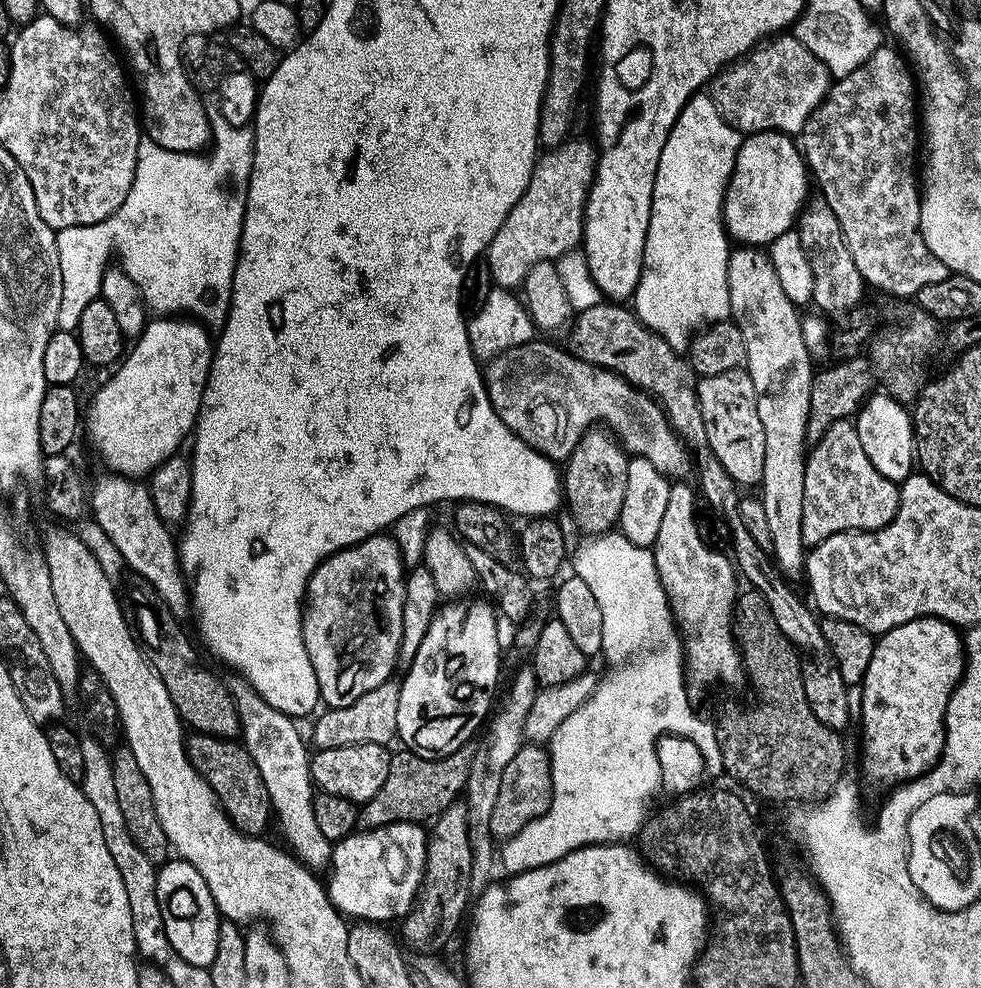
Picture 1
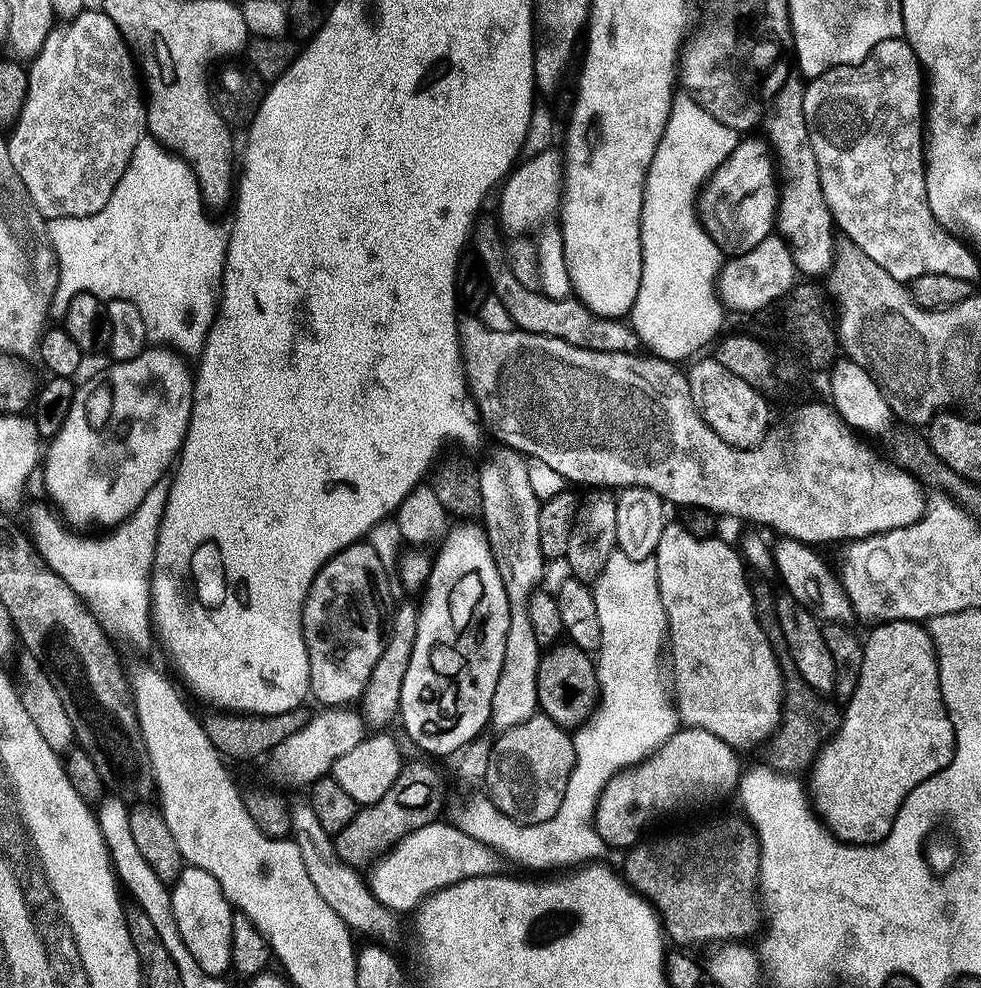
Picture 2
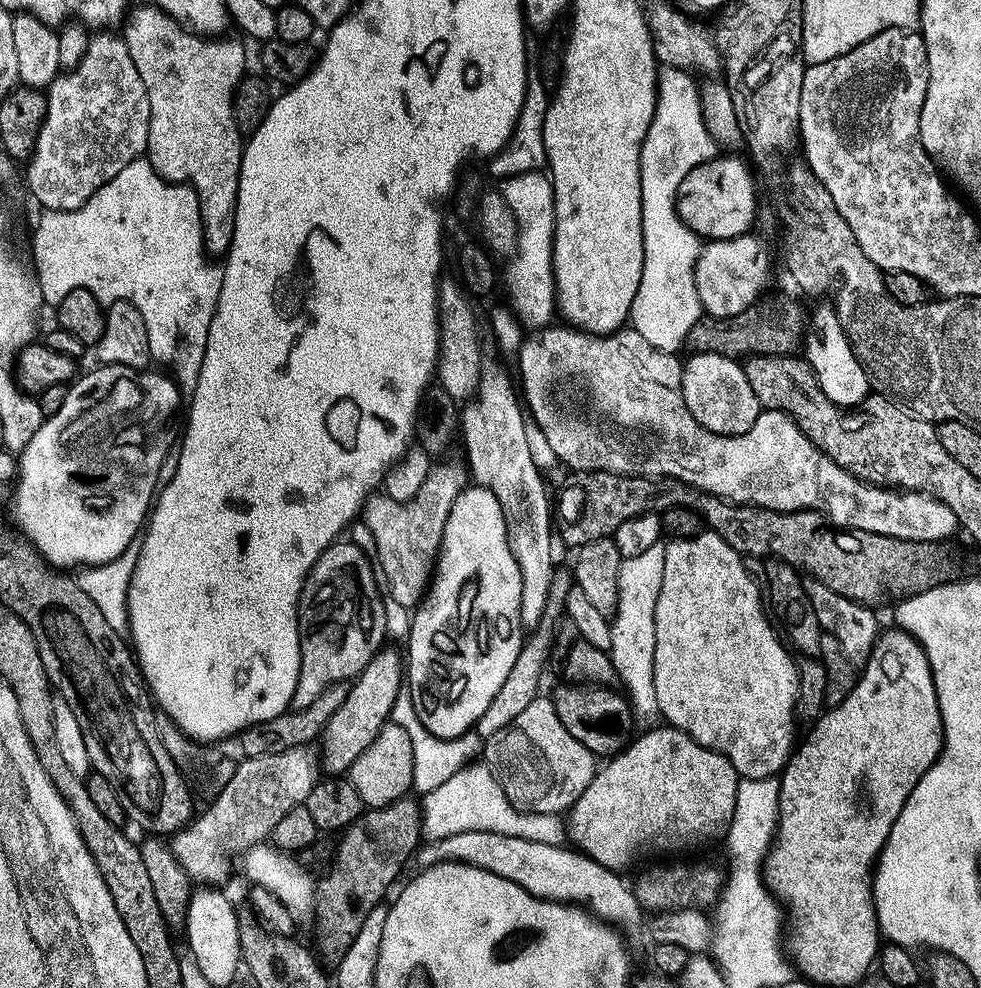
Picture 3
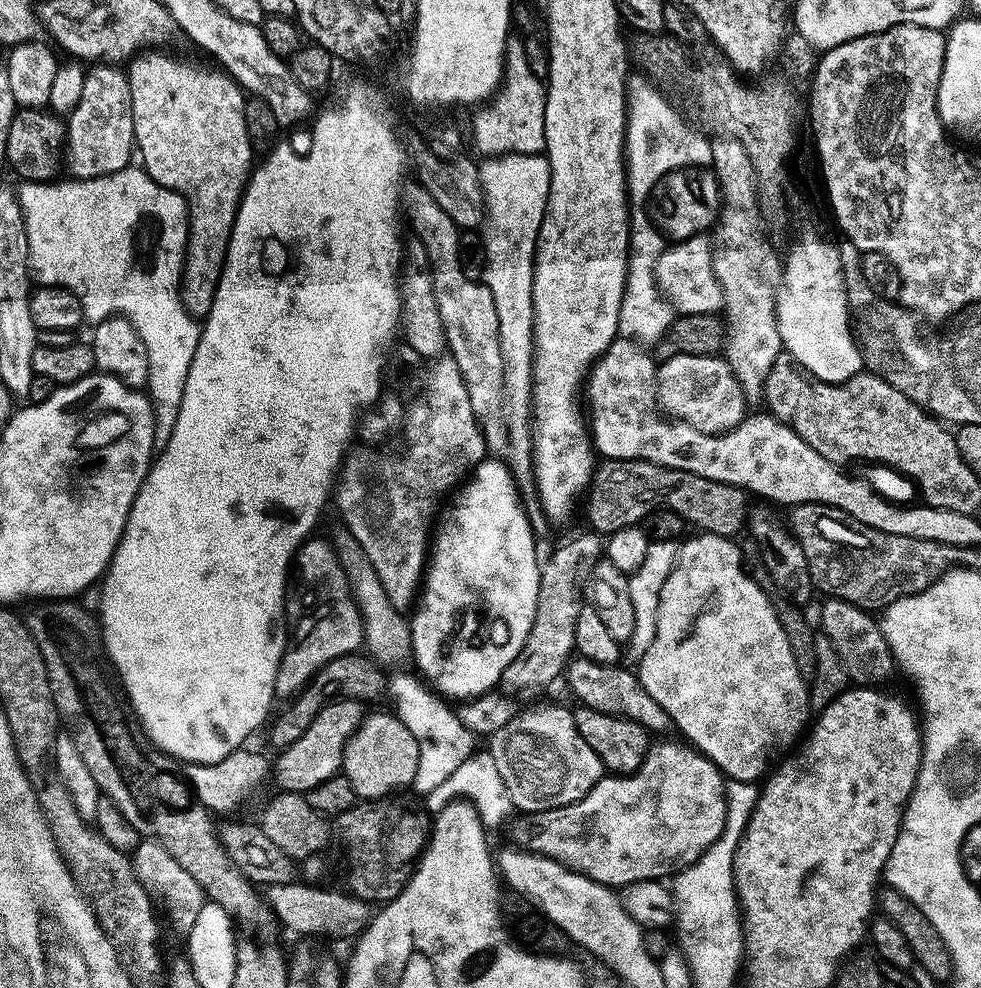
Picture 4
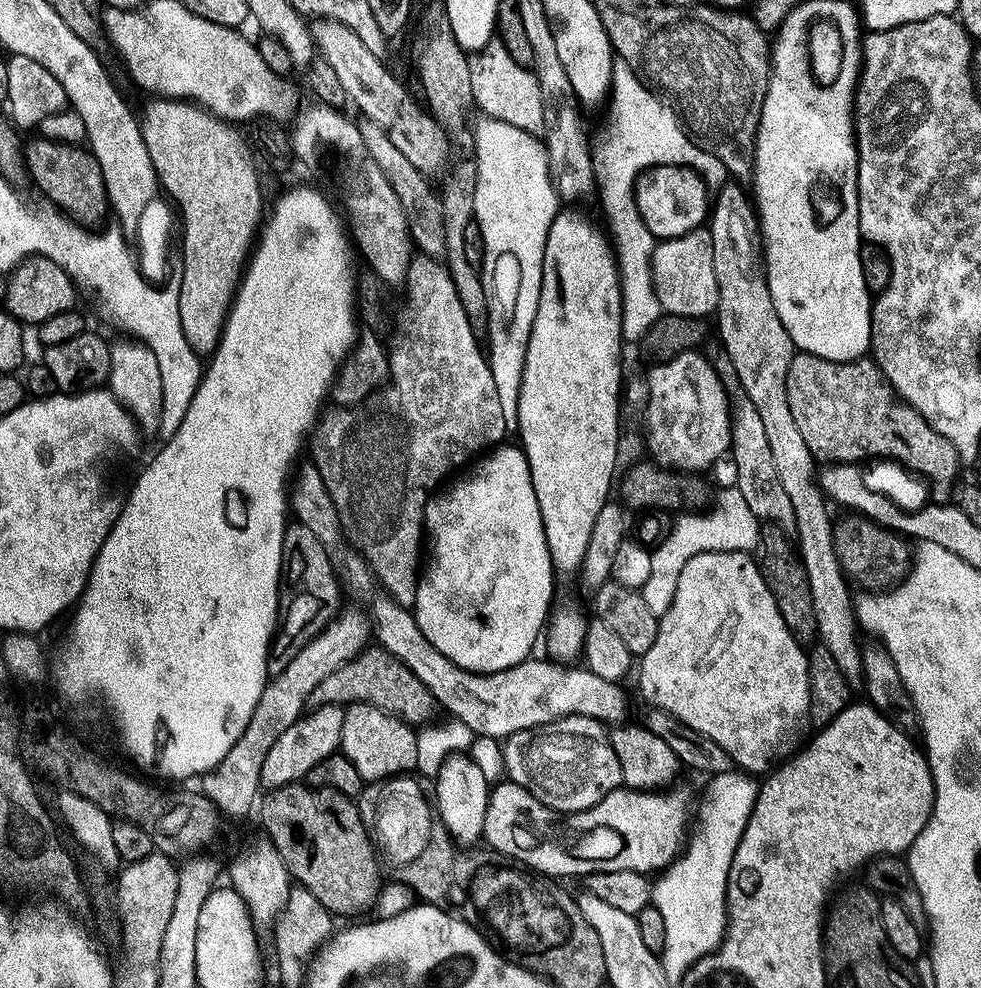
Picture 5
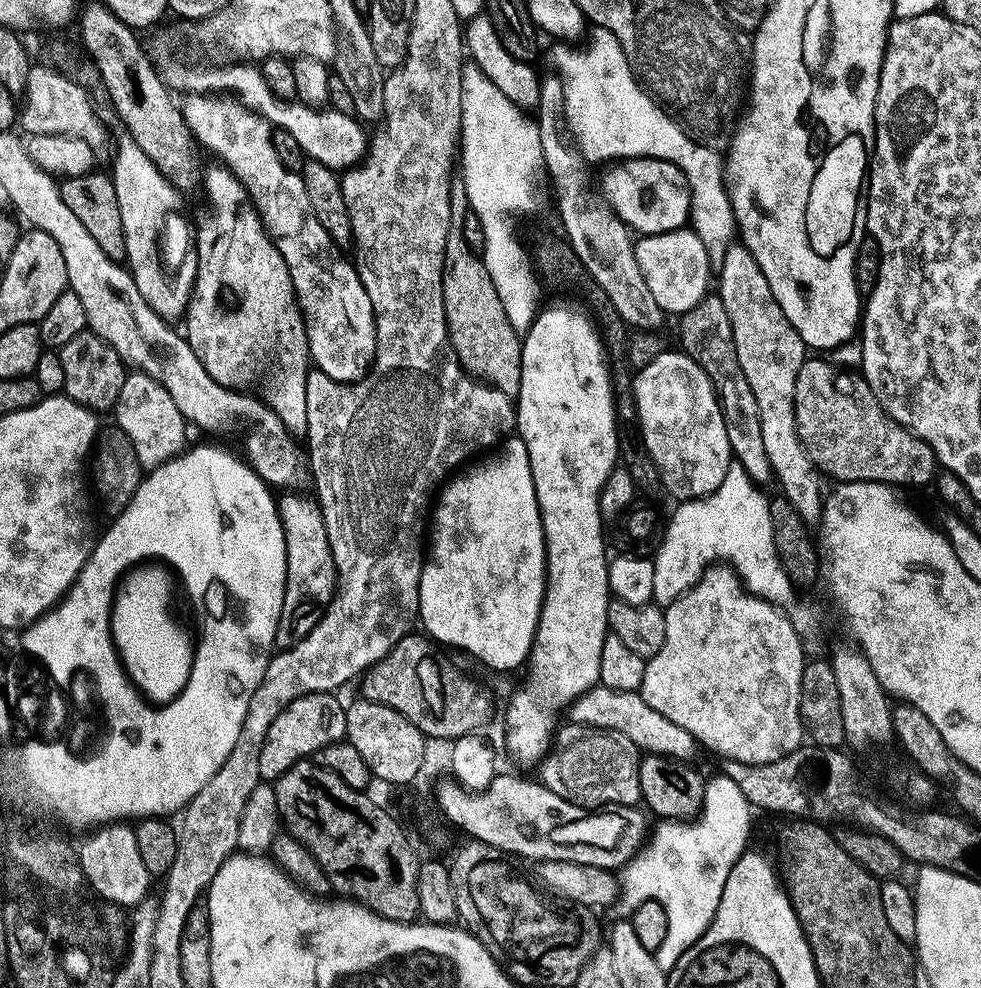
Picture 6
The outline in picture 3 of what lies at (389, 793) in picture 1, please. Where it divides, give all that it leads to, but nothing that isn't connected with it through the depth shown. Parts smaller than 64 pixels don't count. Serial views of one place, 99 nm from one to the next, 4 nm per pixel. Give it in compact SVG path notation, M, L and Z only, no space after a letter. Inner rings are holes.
M407 796L385 808L365 811L341 833L332 866L316 883L314 921L318 948L326 959L336 964L342 960L372 908L387 897L385 894L401 872L402 864L417 851L422 831L421 807ZM379 842L386 842L386 849Z

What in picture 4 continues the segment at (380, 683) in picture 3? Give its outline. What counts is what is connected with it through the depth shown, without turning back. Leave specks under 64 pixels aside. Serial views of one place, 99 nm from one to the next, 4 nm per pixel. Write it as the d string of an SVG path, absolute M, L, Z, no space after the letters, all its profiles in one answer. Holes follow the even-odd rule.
M337 698L330 701L297 742L281 749L274 760L272 774L283 791L306 794L331 776L337 775L343 767L344 750L349 738L356 732L366 715L366 708L359 700Z

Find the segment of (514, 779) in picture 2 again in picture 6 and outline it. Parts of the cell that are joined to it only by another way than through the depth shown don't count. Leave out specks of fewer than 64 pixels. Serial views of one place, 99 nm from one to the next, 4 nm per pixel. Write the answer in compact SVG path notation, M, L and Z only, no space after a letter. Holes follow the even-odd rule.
M585 727L577 736L568 736L563 730L554 736L556 749L539 765L539 783L545 784L558 798L581 810L595 810L605 806L636 806L641 803L638 770L642 752L635 743L609 729Z

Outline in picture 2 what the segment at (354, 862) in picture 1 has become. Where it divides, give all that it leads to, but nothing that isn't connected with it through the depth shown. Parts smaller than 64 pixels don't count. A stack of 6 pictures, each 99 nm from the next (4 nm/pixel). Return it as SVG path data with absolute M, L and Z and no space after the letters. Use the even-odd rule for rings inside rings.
M433 822L422 826L421 829L409 832L371 865L372 877L368 876L366 883L371 889L371 893L376 896L378 903L384 904L385 907L397 914L408 911L411 913L420 907L420 903L429 894L438 891L439 888L445 888L451 884L457 884L459 880L475 876L494 876L501 871L502 857L500 853L480 842L478 838L470 838L470 834L466 834L455 823L440 823Z

